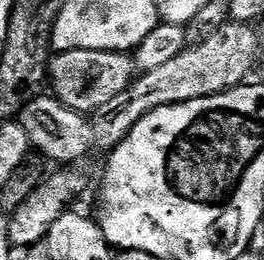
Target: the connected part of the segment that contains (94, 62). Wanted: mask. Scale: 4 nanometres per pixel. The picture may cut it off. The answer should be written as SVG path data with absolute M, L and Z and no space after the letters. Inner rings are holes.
M65 51L50 58L49 85L53 95L65 107L78 113L93 115L109 99L121 95L133 80L133 61L128 54L109 51Z

